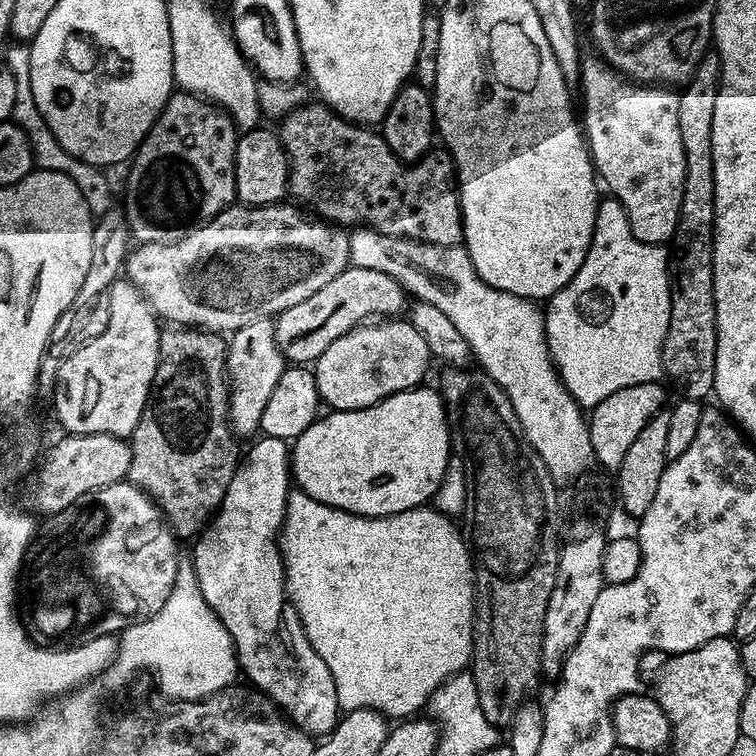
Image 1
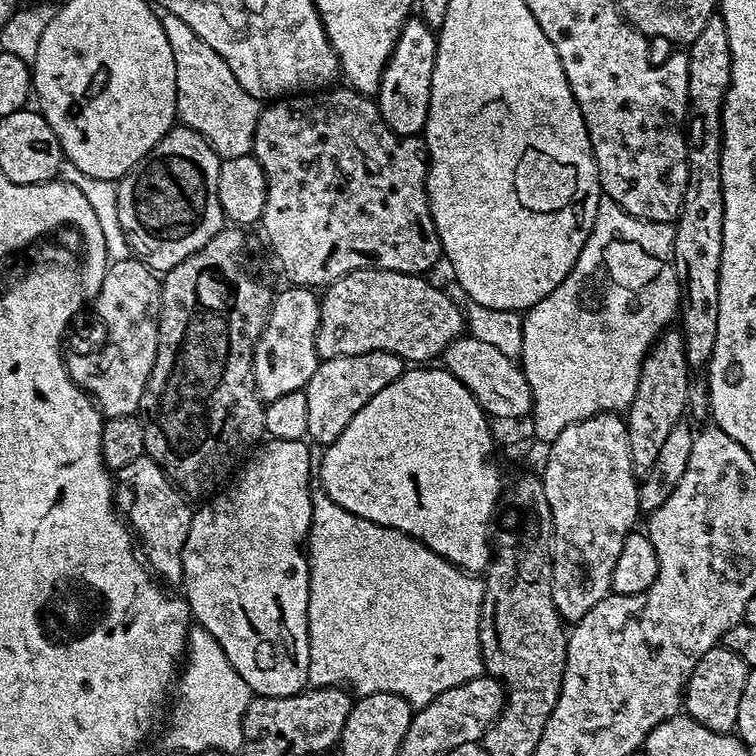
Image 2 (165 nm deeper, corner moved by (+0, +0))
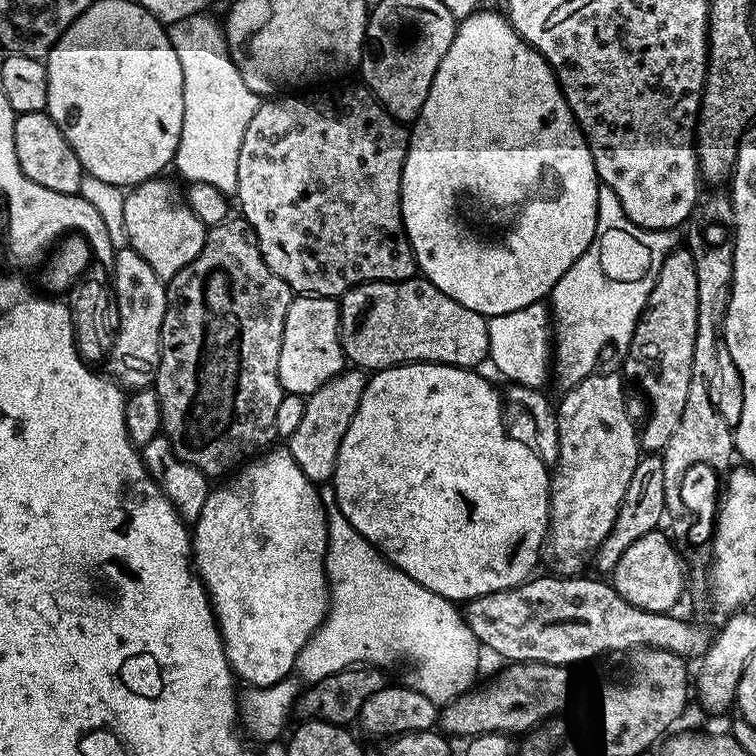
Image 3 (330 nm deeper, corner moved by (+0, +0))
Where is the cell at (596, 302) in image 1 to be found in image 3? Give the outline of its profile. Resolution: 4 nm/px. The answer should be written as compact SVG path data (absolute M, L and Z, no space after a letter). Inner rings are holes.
M603 186L598 190L598 218L596 219L596 233L590 242L590 246L586 246L586 250L582 254L582 258L578 258L578 262L574 262L574 266L570 266L570 270L566 270L566 274L562 274L562 278L558 278L558 282L552 287L550 293L550 320L554 325L554 359L550 364L550 372L556 378L556 384L560 390L567 390L575 386L578 382L582 382L586 377L597 371L600 355L613 344L620 350L627 349L630 338L636 329L636 323L640 321L640 315L644 313L646 302L650 298L650 290L654 290L654 282L658 282L658 270L662 270L662 262L668 257L673 248L677 247L677 233L672 230L659 232L658 230L650 230L638 226L634 222L630 222L630 218L626 214L626 210L622 210L622 202L618 202L618 194L614 194L614 190Z

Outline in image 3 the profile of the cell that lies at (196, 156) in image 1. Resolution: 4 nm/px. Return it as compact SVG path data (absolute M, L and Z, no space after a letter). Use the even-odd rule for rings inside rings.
M153 178L135 185L125 195L124 201L128 247L146 258L154 274L167 282L174 278L174 274L178 274L178 270L198 258L198 250L202 250L204 245L206 226L188 205L182 188L174 181L164 179Z

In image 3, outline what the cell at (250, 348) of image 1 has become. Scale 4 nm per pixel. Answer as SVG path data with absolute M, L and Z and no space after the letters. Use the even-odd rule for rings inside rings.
M297 295L286 310L282 350L278 354L276 373L285 393L307 398L345 368L346 357L340 345L339 303L330 296Z

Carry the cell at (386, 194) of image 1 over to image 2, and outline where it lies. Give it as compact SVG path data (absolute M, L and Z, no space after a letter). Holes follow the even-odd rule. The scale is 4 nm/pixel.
M333 86L333 87L331 87L331 88L329 88L329 89L327 89L327 90L317 90L317 91L315 91L315 92L313 92L313 93L311 93L311 94L293 94L293 95L291 95L291 96L289 96L289 97L287 97L287 98L281 98L281 99L279 99L279 100L273 100L273 101L271 101L271 103L269 103L269 104L268 104L268 105L267 105L267 106L264 106L264 107L261 107L261 109L260 109L260 117L259 117L259 118L258 118L258 126L257 126L257 127L256 127L256 129L255 129L255 130L254 130L254 142L253 142L253 143L252 143L252 150L251 150L251 155L253 155L253 156L255 156L255 158L256 158L256 161L258 161L258 162L259 162L259 164L260 164L260 165L261 165L261 166L262 166L262 170L263 170L263 171L264 171L264 173L265 173L265 174L266 174L266 182L267 182L267 183L268 183L268 189L267 189L267 190L266 190L266 206L265 206L265 207L264 207L264 209L263 209L263 210L262 210L262 218L261 218L261 219L260 219L260 222L259 222L259 227L260 227L260 228L261 228L261 229L263 229L263 228L264 228L264 236L265 236L265 238L266 238L266 239L268 239L268 244L269 244L269 246L270 246L270 247L272 247L272 252L273 252L273 254L274 254L274 255L276 255L276 260L277 260L277 262L278 262L278 263L280 263L280 264L281 264L281 266L282 266L282 267L284 267L284 272L285 272L285 274L286 274L286 275L288 275L288 276L289 276L289 278L290 278L290 279L292 279L292 280L289 280L289 281L291 281L291 283L292 283L292 284L293 284L293 285L296 285L296 286L317 286L317 285L316 285L316 284L320 284L320 285L319 285L319 286L327 286L327 285L330 285L330 284L333 284L333 283L334 283L334 281L336 281L336 280L337 280L337 279L338 279L338 277L340 277L340 276L345 276L345 275L346 275L346 274L350 274L350 273L351 273L351 272L353 272L353 271L354 271L354 270L366 270L366 269L367 269L367 268L381 268L381 269L382 269L382 270L394 270L394 271L395 271L395 272L406 272L406 273L409 273L409 274L428 274L428 271L430 271L430 270L431 270L431 268L432 268L432 267L434 267L434 266L435 266L435 264L436 264L436 263L438 263L438 262L439 262L439 263L441 263L441 260L442 260L442 253L441 253L441 251L440 251L440 239L439 239L439 238L438 238L438 230L437 230L437 229L436 229L436 227L435 227L435 226L434 226L434 218L433 218L433 217L432 217L432 211L431 211L431 210L430 210L430 206L429 206L429 205L428 205L428 158L427 158L427 155L426 155L426 145L425 145L425 143L424 143L424 141L423 141L423 139L421 139L421 137L420 137L420 136L397 136L397 135L396 135L396 132L395 132L395 131L394 131L394 130L390 130L390 129L389 129L389 128L388 128L388 124L387 124L387 122L385 122L385 121L384 121L384 119L383 119L383 118L382 118L382 114L381 114L381 113L380 113L380 106L379 106L379 103L377 103L377 101L376 101L376 100L375 100L375 99L373 99L373 97L371 97L371 96L364 96L364 95L363 95L363 94L361 94L361 92L355 92L355 91L354 91L354 90L353 90L353 89L352 89L352 88L350 88L350 87L347 87L347 86Z

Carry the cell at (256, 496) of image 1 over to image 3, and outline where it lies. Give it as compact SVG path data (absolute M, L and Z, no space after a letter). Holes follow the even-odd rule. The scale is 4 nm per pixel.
M273 447L271 450L249 459L235 475L228 478L233 478L233 480L225 479L223 481L225 484L221 488L213 487L206 498L206 506L202 506L202 514L198 514L190 532L194 567L200 573L200 581L204 584L205 590L208 591L209 600L212 601L212 613L216 616L216 625L219 626L220 636L224 640L226 658L230 662L233 673L241 681L244 679L245 685L258 688L265 688L274 682L285 680L287 676L293 675L296 659L302 650L302 646L306 646L309 638L320 629L320 624L328 617L330 603L328 571L324 565L324 555L328 553L328 517L325 516L324 507L320 501L320 488L313 480L306 478L306 474L302 474L302 466L298 466L298 462L294 462L294 458L288 453L287 447L275 448Z

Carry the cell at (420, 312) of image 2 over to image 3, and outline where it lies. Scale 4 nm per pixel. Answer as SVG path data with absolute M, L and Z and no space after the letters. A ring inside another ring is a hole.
M423 278L372 280L339 297L340 345L347 363L375 374L400 364L449 364L475 369L489 359L489 317L466 310Z

